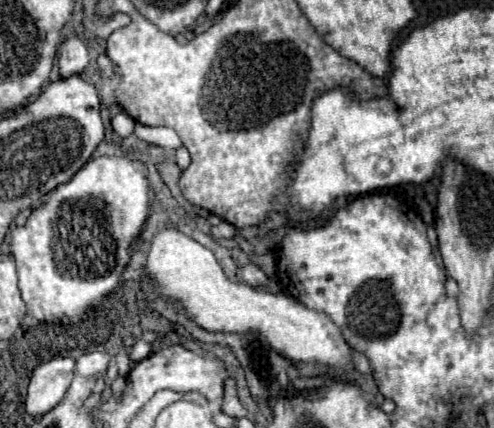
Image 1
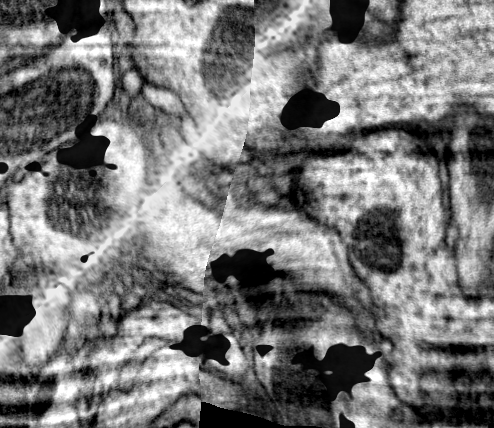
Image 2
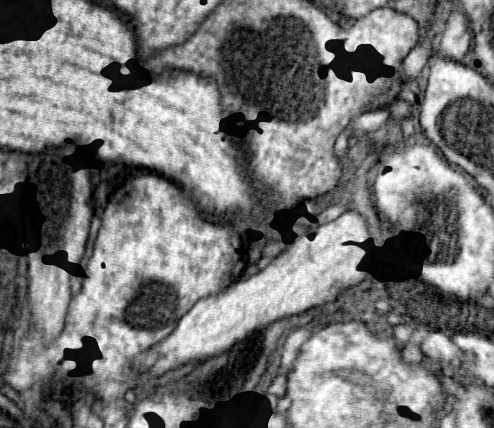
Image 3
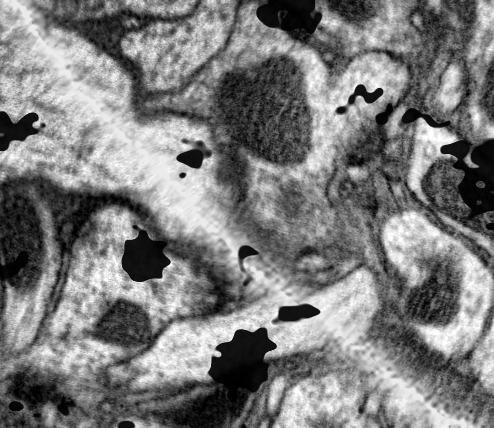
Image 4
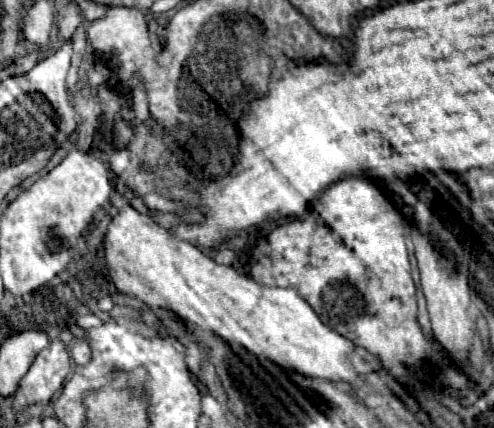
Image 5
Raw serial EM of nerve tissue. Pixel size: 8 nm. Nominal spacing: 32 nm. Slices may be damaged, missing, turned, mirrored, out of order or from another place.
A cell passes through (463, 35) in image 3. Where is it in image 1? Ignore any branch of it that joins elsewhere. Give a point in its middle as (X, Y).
(74, 56)

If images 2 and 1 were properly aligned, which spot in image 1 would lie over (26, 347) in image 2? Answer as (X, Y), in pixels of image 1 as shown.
(29, 402)

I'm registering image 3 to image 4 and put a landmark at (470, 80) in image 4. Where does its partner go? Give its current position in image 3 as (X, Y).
(475, 24)

